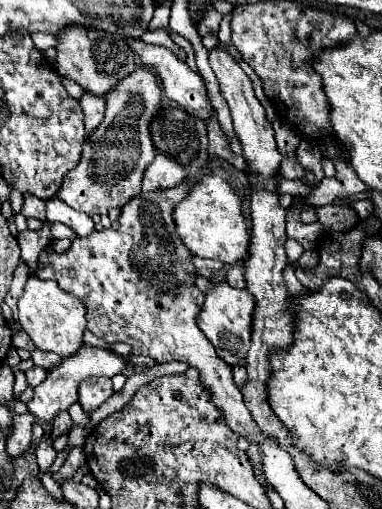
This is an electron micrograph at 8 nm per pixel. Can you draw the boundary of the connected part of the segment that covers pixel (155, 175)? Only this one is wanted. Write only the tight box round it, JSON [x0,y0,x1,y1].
[141,155,185,193]

